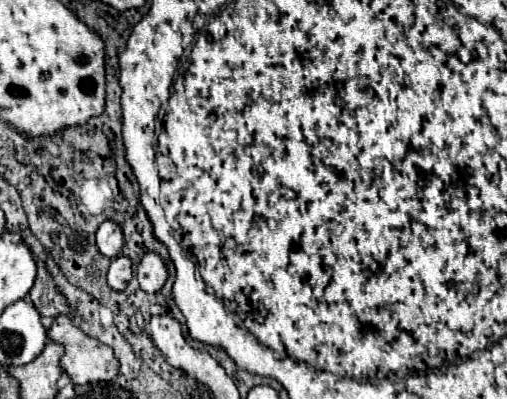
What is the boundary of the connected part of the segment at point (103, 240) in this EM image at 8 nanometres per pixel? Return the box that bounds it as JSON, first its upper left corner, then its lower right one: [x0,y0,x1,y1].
[96,220,124,258]

